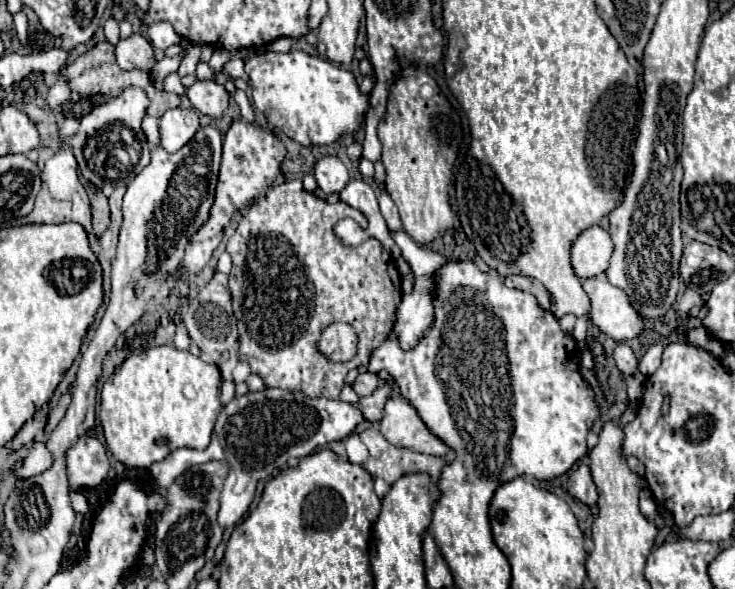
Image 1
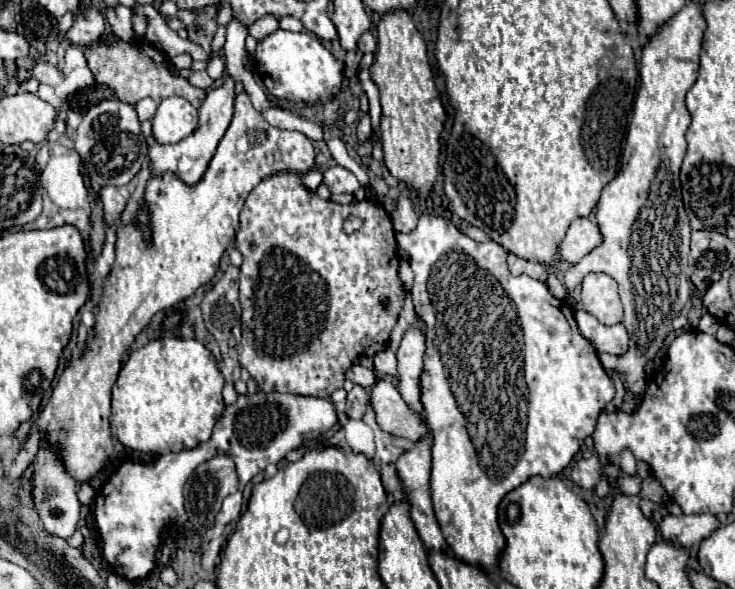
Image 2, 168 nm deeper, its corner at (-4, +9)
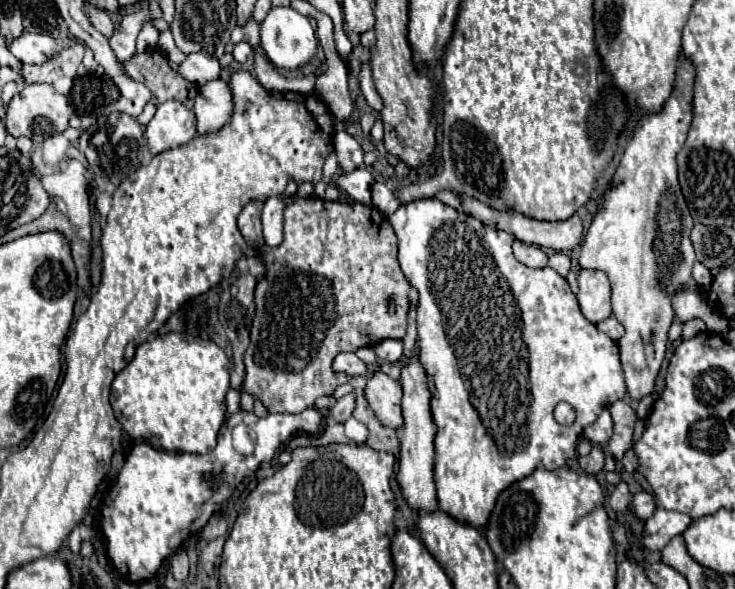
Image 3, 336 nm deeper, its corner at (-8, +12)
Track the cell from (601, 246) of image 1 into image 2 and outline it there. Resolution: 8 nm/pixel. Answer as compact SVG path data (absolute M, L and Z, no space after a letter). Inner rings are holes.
M576 219L572 221L562 247L560 247L560 257L572 265L580 263L584 255L594 251L598 245L602 245L602 233L600 227L590 221L590 219Z

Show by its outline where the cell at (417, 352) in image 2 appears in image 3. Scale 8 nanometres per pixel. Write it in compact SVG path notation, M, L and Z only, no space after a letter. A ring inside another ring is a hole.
M410 358L410 364L402 368L402 414L404 414L404 430L402 430L402 452L400 452L400 472L398 484L406 502L416 510L436 508L436 486L434 486L434 436L436 428L430 414L430 390L426 388L426 374L422 372L422 364L418 358Z

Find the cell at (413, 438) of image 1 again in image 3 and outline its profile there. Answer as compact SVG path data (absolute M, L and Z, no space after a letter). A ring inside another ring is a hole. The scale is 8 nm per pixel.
M374 372L364 388L364 396L378 418L378 422L386 428L402 428L402 386L400 382L392 380L384 372Z

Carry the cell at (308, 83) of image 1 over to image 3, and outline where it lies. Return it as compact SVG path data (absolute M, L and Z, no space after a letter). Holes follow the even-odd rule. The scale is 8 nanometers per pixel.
M272 6L270 12L266 14L266 18L260 24L260 38L262 38L262 48L266 50L268 58L286 70L294 70L306 62L310 62L310 58L316 52L316 36L314 36L314 28L310 24L310 20L302 14L298 14L294 8L290 6Z

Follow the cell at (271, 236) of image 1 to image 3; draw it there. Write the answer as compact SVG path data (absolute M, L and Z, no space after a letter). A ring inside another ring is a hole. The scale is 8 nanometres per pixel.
M294 196L294 198L288 200L288 208L284 212L284 242L278 248L268 248L264 244L262 230L260 230L260 212L262 212L262 202L250 202L244 208L244 212L240 214L240 218L238 218L240 232L248 238L250 244L260 244L262 246L262 252L266 252L266 262L268 262L268 270L258 280L258 286L256 286L256 318L254 318L252 332L250 332L250 346L248 346L246 356L244 356L246 378L244 378L242 388L246 392L250 392L254 398L260 398L268 412L300 414L302 410L310 408L316 398L332 396L336 386L348 382L346 374L336 374L332 370L332 360L336 358L336 354L340 354L340 352L356 352L362 346L376 346L380 340L386 340L386 338L404 338L404 334L406 334L406 314L408 314L410 284L402 276L402 270L400 270L398 260L396 260L396 236L394 236L394 230L390 228L388 218L384 214L380 214L374 206L342 204L342 202L328 202L328 200L320 200L320 198L298 198L298 196ZM388 300L394 300L394 304L396 304L396 314L394 316L388 314Z

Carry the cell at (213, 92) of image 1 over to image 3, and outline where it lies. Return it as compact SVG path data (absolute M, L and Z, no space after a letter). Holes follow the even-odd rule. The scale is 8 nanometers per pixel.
M194 52L194 54L188 54L184 62L180 62L178 74L192 84L204 86L206 82L220 78L220 64L218 64L218 60L214 60L210 56Z

